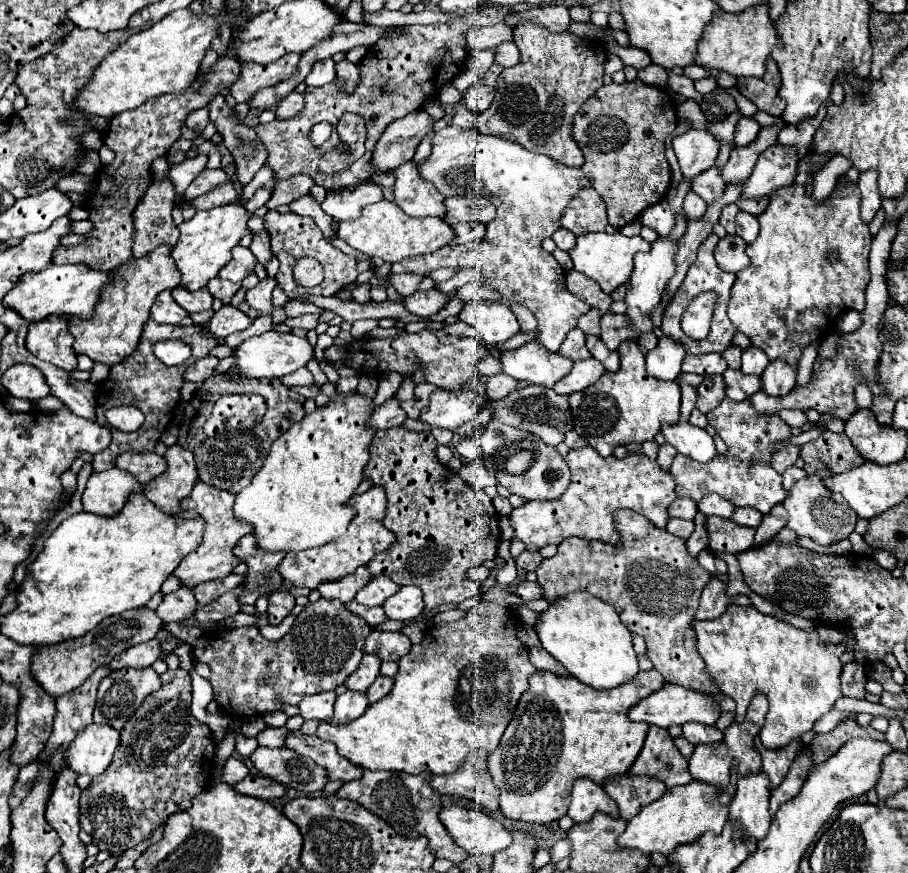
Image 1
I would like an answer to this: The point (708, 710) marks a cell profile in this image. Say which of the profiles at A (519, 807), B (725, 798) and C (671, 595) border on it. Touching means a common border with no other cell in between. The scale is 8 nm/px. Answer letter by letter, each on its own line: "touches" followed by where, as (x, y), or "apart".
A: touches (637, 703)
B: apart
C: touches (689, 687)

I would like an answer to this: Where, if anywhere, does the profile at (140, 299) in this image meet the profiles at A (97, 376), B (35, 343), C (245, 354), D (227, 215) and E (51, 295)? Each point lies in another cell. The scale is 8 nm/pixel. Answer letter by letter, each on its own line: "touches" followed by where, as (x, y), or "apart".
A: touches (103, 363)
B: touches (72, 337)
C: apart
D: touches (175, 266)
E: touches (97, 302)

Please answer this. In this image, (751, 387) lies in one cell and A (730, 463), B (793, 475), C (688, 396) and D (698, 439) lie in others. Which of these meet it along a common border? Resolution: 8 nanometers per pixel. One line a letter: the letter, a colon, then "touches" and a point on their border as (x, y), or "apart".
A: touches (735, 400)
B: apart
C: apart
D: apart

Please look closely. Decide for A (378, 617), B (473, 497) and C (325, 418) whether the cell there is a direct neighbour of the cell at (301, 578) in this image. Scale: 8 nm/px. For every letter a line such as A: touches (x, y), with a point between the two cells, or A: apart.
A: apart
B: touches (383, 525)
C: touches (332, 539)

